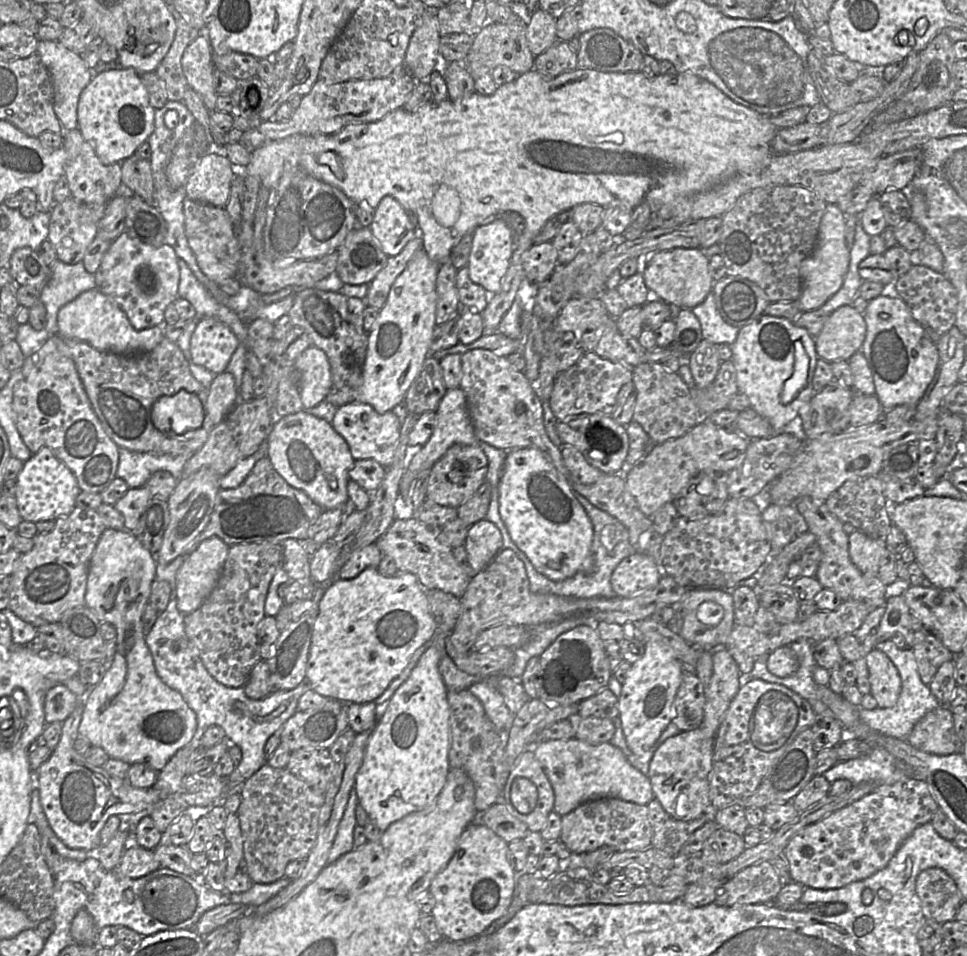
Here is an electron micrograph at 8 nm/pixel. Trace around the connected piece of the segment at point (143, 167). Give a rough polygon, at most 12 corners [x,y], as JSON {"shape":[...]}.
{"shape":[[122,161],[122,184],[154,206],[150,161]]}

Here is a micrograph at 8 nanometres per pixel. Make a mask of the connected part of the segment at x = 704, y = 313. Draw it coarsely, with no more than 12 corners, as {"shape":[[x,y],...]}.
{"shape":[[713,290],[691,309],[703,339],[732,345],[740,328],[719,314]]}

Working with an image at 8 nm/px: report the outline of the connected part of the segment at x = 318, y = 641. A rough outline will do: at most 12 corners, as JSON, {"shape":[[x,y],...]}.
{"shape":[[413,573],[319,602],[306,680],[373,702],[437,628]]}

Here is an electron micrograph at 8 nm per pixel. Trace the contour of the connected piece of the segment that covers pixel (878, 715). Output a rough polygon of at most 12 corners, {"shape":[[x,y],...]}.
{"shape":[[878,643],[898,670],[901,691],[890,708],[858,708],[861,720],[906,740],[940,706],[918,673],[911,648]]}

